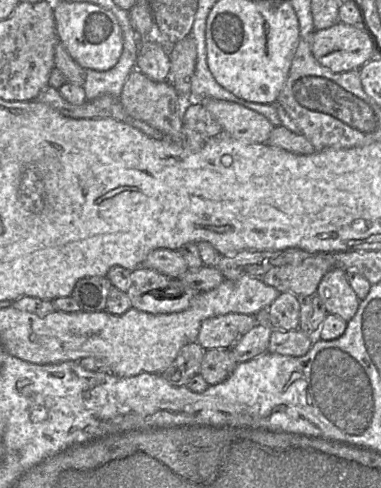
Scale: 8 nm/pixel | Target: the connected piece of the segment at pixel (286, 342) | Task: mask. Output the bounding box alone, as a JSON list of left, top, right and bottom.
[267,329,316,356]

